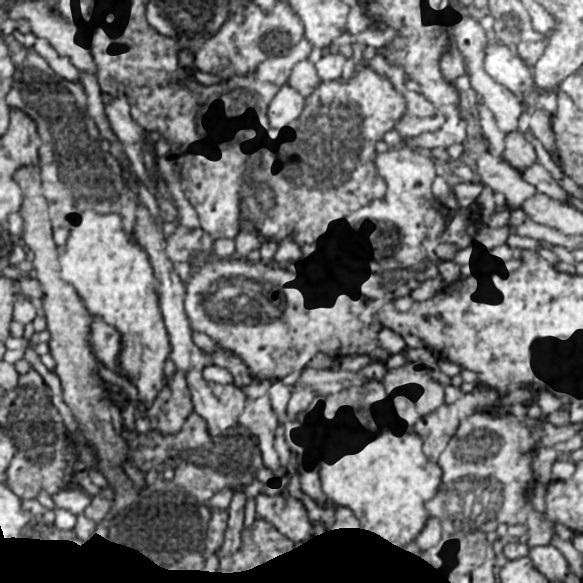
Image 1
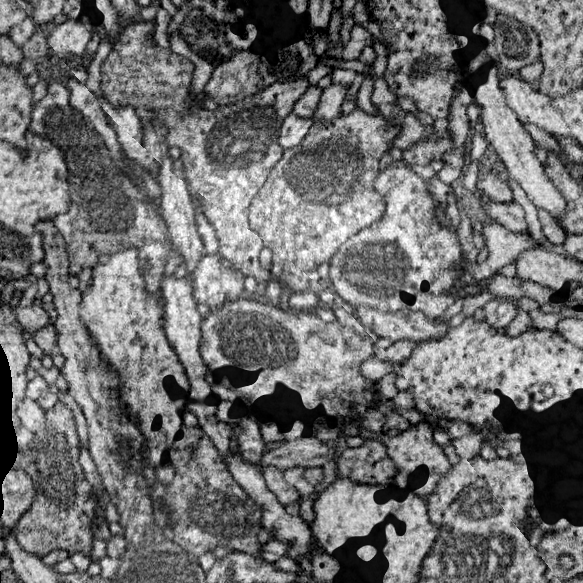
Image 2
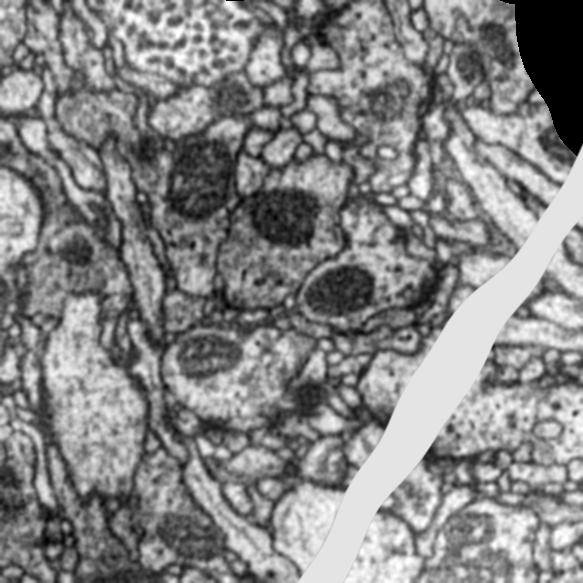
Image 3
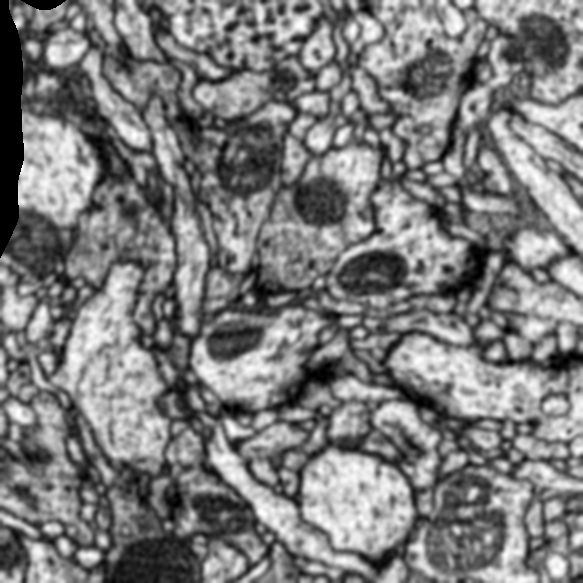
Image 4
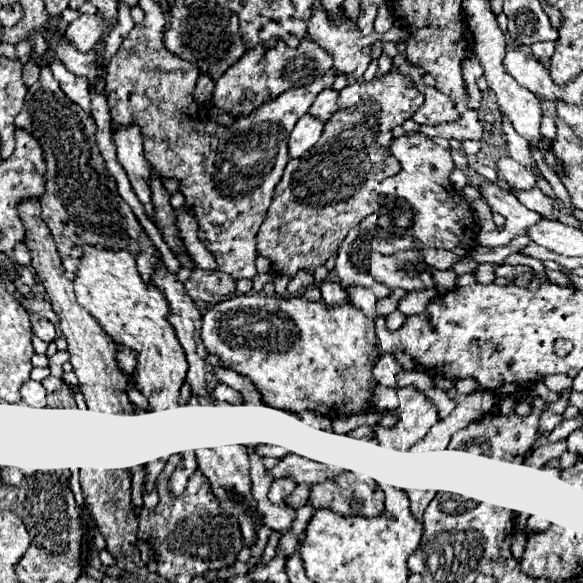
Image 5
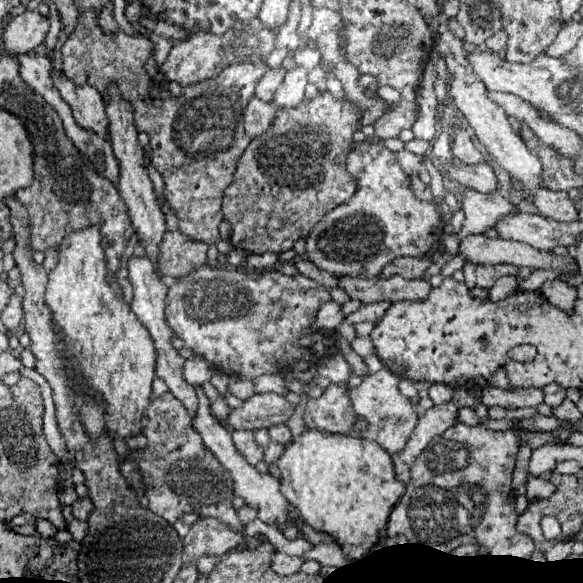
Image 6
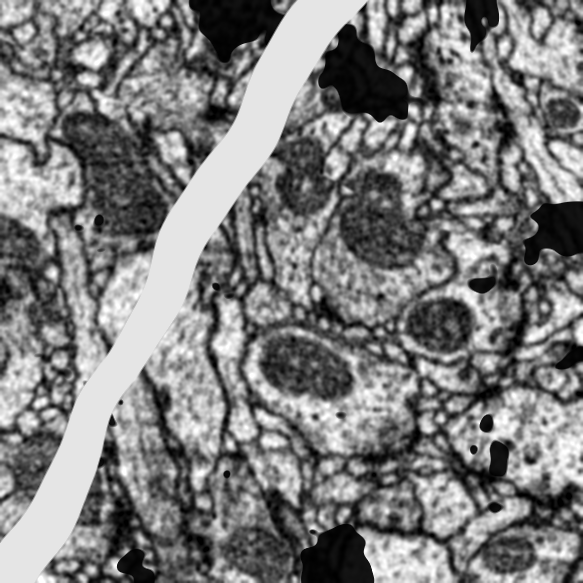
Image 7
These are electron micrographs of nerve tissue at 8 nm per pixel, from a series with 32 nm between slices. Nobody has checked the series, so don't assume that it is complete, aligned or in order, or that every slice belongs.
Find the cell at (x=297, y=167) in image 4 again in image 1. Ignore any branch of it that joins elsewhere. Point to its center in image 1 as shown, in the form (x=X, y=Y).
(x=287, y=107)

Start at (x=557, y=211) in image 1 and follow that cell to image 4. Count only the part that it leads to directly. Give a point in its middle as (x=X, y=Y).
(x=573, y=273)

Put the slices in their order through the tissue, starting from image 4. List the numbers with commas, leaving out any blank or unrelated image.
4, 3, 6, 2, 7, 5, 1

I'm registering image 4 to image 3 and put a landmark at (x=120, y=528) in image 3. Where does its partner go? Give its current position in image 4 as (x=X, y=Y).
(x=153, y=497)

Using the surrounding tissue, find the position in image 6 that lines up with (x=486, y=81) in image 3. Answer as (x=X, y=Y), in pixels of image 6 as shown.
(x=501, y=32)

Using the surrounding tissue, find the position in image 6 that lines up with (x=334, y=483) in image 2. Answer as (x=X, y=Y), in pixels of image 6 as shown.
(x=300, y=439)

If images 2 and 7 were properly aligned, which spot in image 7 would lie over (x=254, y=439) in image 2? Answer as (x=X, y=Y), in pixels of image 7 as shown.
(x=294, y=473)

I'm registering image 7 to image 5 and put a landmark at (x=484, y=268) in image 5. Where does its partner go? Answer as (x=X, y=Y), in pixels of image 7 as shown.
(x=520, y=369)

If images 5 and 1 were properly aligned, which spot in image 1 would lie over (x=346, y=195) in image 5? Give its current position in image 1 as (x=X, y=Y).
(x=334, y=185)

